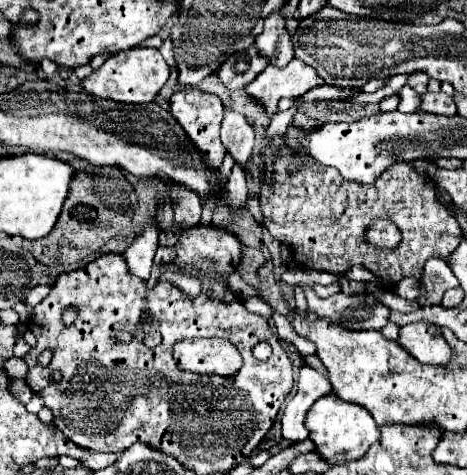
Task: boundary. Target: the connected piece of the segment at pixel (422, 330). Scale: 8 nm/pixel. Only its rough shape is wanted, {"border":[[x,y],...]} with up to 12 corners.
{"border":[[437,324],[401,326],[397,340],[423,364],[447,364],[451,348]]}

